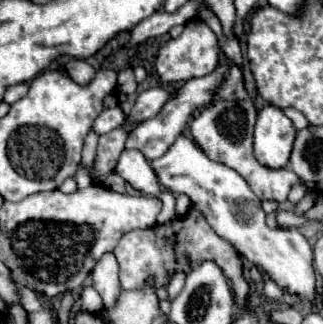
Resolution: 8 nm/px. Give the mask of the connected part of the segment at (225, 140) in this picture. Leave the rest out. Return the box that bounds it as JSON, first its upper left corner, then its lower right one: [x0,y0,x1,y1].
[189,55,301,203]

